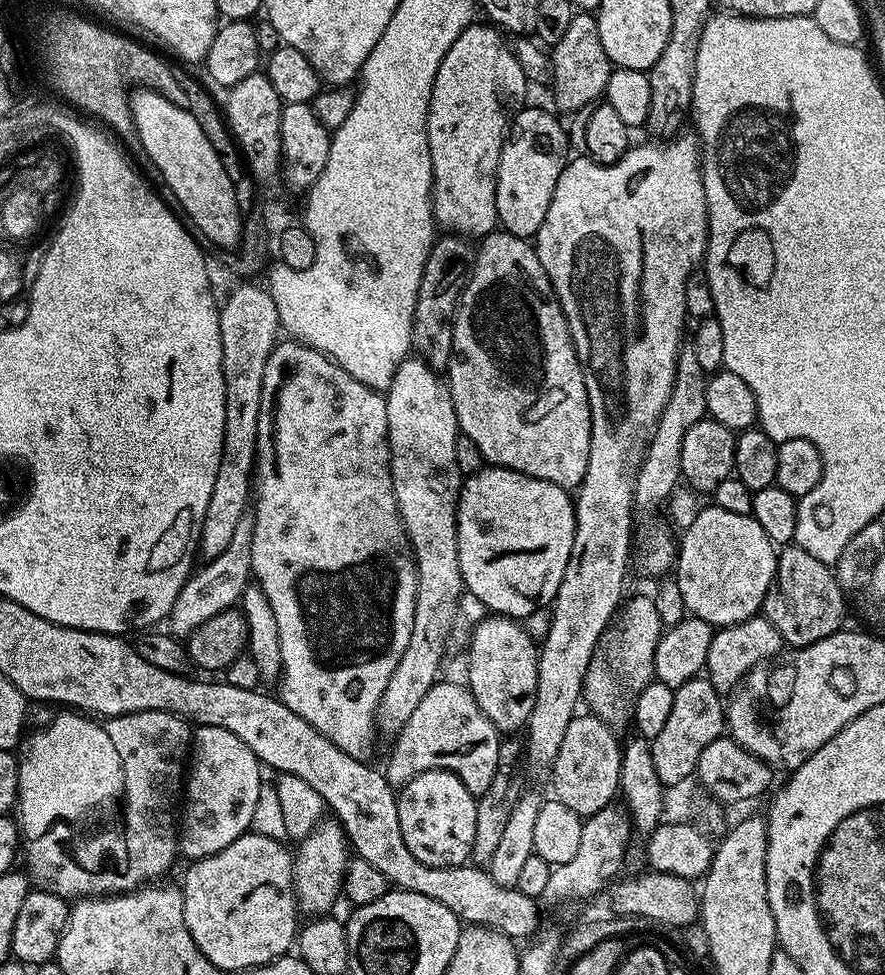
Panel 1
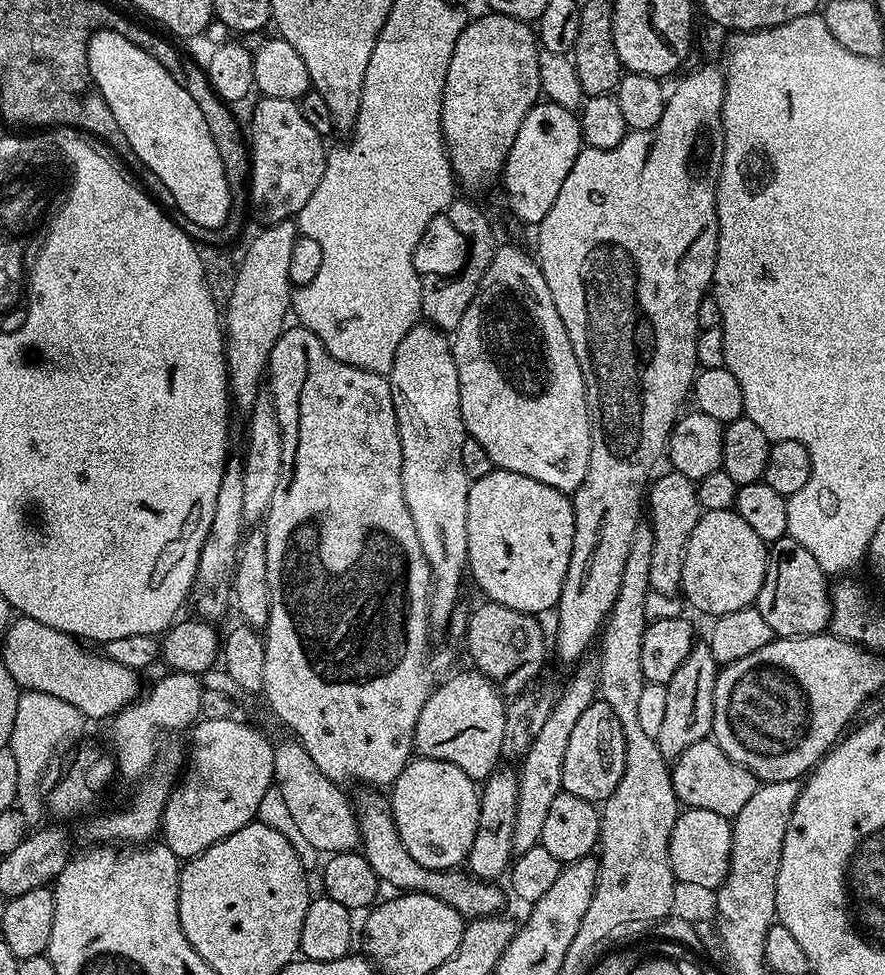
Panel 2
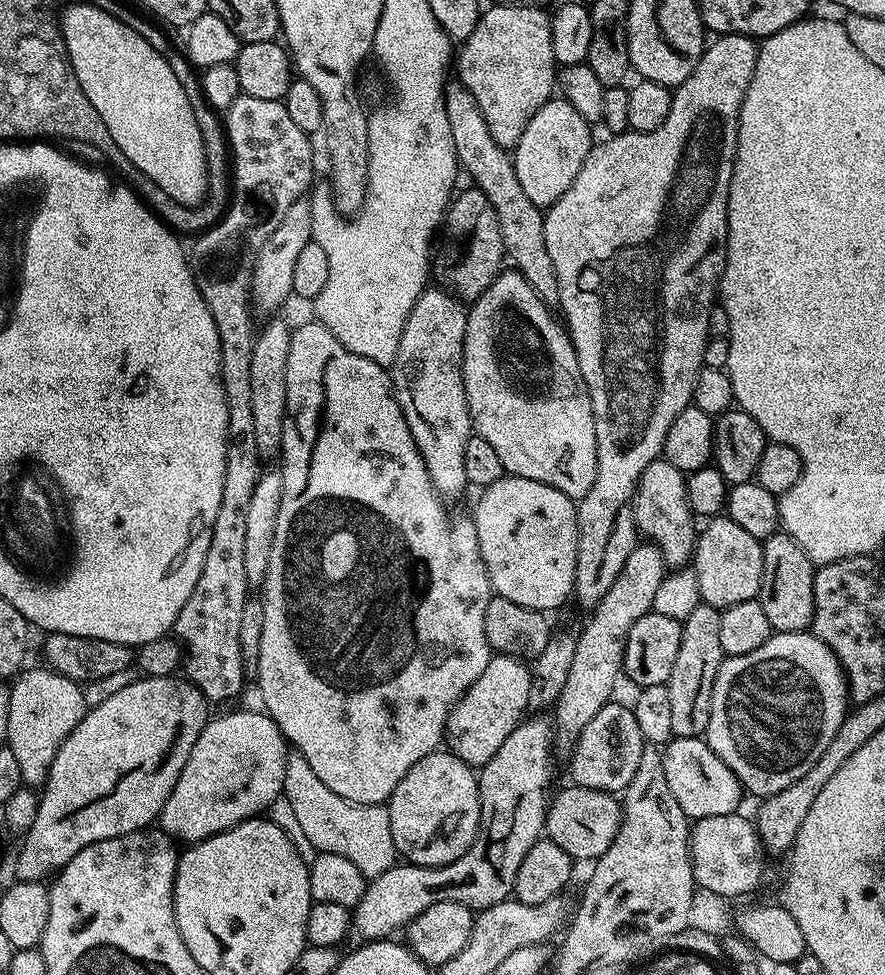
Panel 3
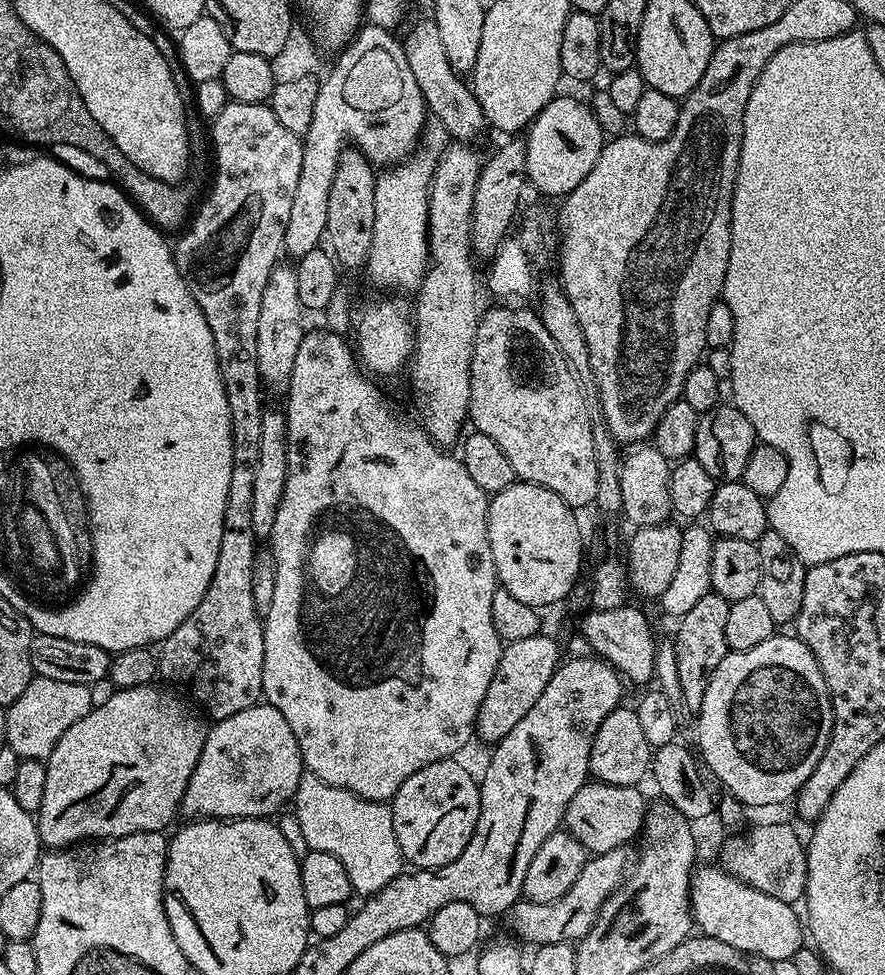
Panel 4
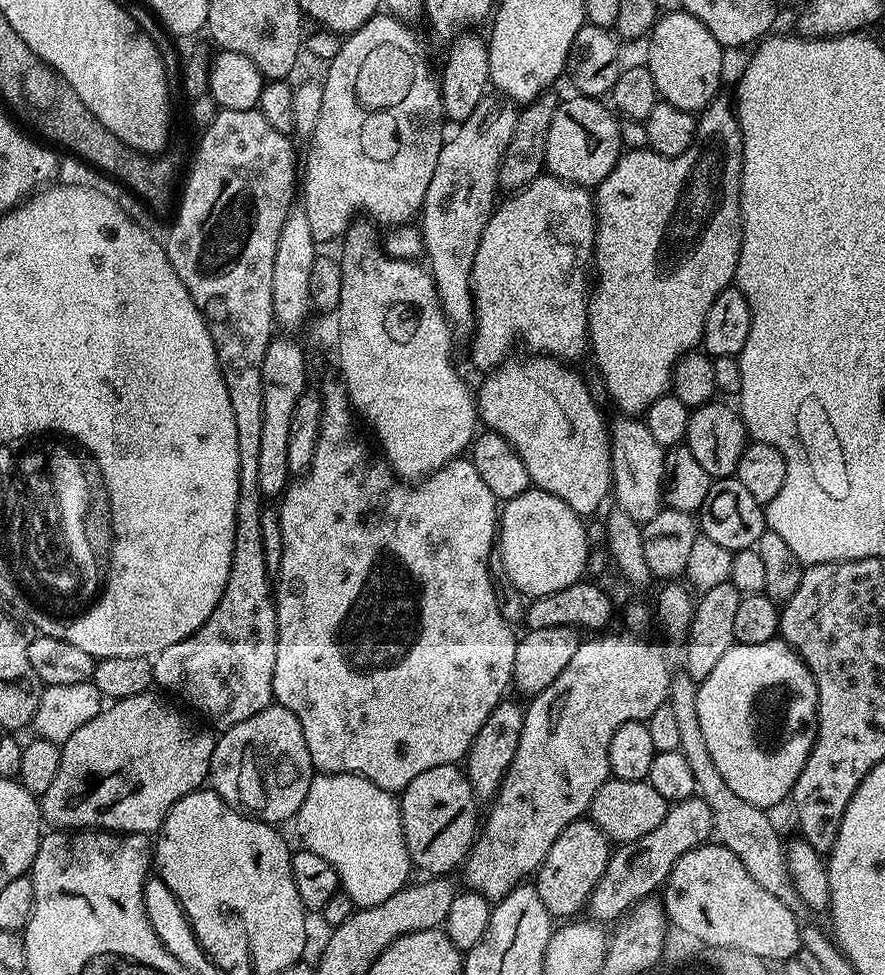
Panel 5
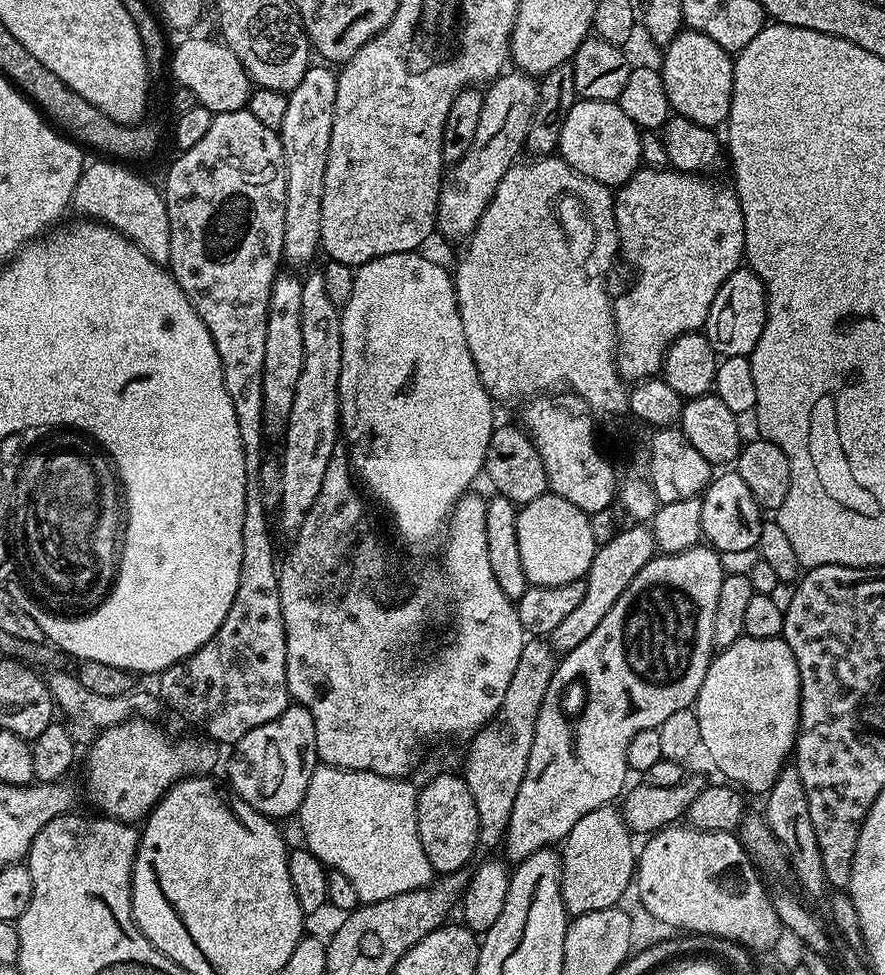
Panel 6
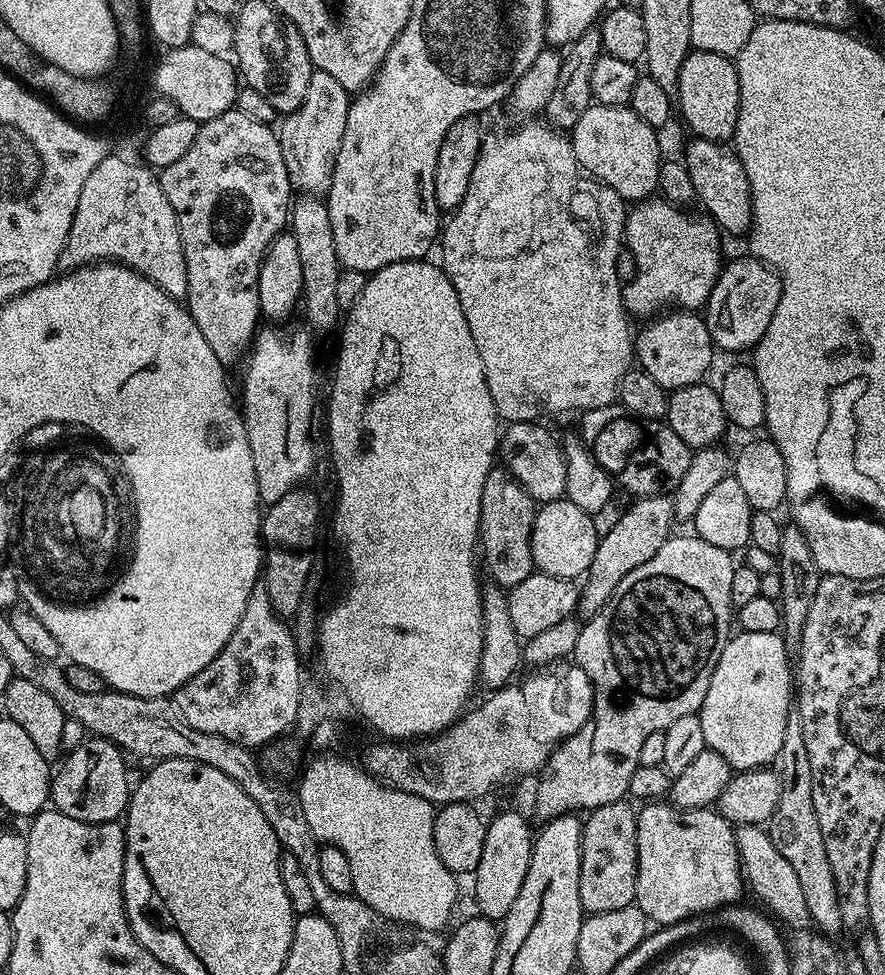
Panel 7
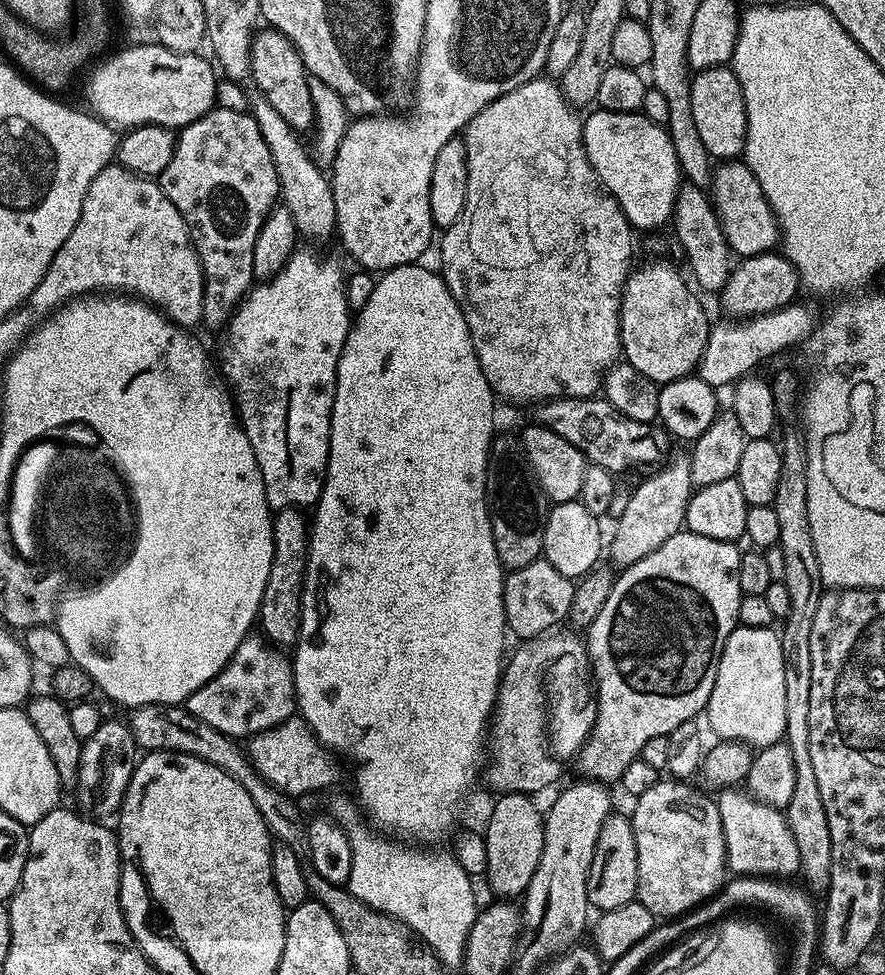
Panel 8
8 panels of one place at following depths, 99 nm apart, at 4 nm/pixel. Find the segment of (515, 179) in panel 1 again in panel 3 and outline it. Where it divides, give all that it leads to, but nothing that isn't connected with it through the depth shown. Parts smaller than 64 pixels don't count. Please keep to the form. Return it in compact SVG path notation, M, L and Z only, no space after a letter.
M563 98L547 100L542 106L542 110L538 110L538 114L534 114L534 118L530 118L530 126L526 126L522 138L515 146L514 163L518 182L522 185L526 198L530 198L530 202L534 202L534 206L547 210L552 207L554 202L558 202L558 198L562 198L562 194L566 194L566 190L570 190L570 182L574 182L574 178L578 178L578 170L582 170L582 166L594 146L592 132L594 132L593 125L588 124L586 118L582 118L582 114L578 114L578 110L574 110L572 103Z

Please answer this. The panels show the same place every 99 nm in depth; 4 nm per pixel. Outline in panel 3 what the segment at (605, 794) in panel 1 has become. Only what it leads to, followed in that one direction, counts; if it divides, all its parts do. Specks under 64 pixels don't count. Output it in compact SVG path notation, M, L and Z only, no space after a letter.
M610 702L586 722L582 734L577 738L572 755L572 784L590 790L602 790L613 794L623 793L624 787L634 778L638 770L640 755L644 753L646 741L642 730L638 730L638 718L634 718L626 703Z

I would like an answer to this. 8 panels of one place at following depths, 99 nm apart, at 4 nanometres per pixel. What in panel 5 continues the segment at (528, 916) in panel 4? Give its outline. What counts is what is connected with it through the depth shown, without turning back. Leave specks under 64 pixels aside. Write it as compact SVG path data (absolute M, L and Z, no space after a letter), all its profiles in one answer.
M697 795L675 801L668 809L666 818L657 829L634 843L619 845L610 855L602 878L596 883L591 894L588 910L598 922L615 921L625 915L641 900L653 895L668 879L673 864L690 849L699 848L713 835L713 816L708 804Z

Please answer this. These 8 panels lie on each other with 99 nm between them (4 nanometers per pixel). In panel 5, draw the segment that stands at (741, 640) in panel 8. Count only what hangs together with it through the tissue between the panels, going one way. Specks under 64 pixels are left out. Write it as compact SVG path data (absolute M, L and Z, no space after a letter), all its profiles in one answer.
M777 638L770 642L762 642L758 646L746 646L745 644L735 643L730 650L726 650L726 654L722 654L722 658L718 658L714 670L710 670L710 674L705 680L699 681L697 690L697 720L702 728L702 737L706 740L706 747L710 750L710 756L714 760L715 766L718 768L722 779L734 790L735 794L746 802L752 803L754 806L772 810L775 804L780 804L789 799L792 794L794 782L798 782L798 774L802 774L802 766L806 766L806 758L810 754L810 750L816 741L816 723L818 722L818 686L814 682L814 678L810 674L810 670L806 666L806 662L798 653L783 639Z

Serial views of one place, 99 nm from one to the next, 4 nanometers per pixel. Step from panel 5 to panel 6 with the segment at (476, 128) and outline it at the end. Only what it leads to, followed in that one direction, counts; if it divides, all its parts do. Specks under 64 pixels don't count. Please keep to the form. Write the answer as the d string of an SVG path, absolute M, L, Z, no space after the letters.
M508 70L487 85L483 97L482 118L478 118L474 142L470 142L470 150L466 150L463 158L447 169L440 186L436 226L439 235L448 240L463 241L472 235L486 206L490 206L492 195L498 190L498 182L502 182L504 175L517 163L519 156L516 155L525 151L540 90L529 73Z

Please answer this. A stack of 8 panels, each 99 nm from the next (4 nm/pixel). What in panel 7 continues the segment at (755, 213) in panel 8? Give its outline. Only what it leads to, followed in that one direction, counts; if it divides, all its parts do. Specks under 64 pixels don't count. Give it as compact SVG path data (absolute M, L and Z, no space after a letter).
M689 139L682 162L694 182L696 200L704 203L703 211L715 220L721 233L743 237L752 227L752 191L746 170L731 143L718 140Z

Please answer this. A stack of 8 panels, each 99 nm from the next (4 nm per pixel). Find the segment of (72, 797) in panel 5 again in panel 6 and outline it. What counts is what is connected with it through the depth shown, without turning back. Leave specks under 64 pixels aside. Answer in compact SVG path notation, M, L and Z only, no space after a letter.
M133 717L126 723L105 728L88 752L86 790L95 809L109 819L131 824L143 821L177 781L213 771L219 751L213 743L180 742L154 724L145 717Z

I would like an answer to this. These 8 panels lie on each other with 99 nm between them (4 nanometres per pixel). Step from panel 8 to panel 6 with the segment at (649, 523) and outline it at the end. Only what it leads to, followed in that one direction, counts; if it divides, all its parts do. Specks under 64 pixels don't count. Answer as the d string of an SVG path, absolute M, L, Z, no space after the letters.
M632 527L636 528L624 528L617 536L610 537L605 544L603 541L597 547L590 562L588 575L583 579L582 602L578 602L578 607L566 619L558 622L558 626L554 626L552 631L550 643L557 653L569 652L574 650L574 646L581 644L597 628L598 622L602 622L602 618L610 614L610 606L614 606L614 602L622 598L622 590L626 590L630 582L634 582L638 570L642 570L642 566L646 566L652 561L653 556L657 555L658 549L652 537L651 527Z

